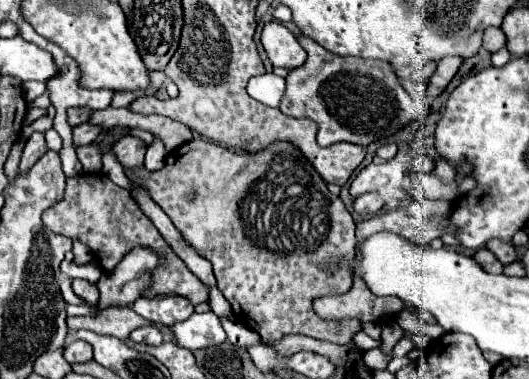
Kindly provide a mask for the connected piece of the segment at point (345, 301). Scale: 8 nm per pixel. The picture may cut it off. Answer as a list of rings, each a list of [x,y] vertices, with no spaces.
[[[354,278],[354,286],[344,296],[324,296],[314,300],[314,310],[326,320],[342,320],[342,318],[358,318],[360,322],[380,322],[398,314],[405,304],[396,298],[380,298],[372,296],[368,288],[364,288],[362,280]]]

